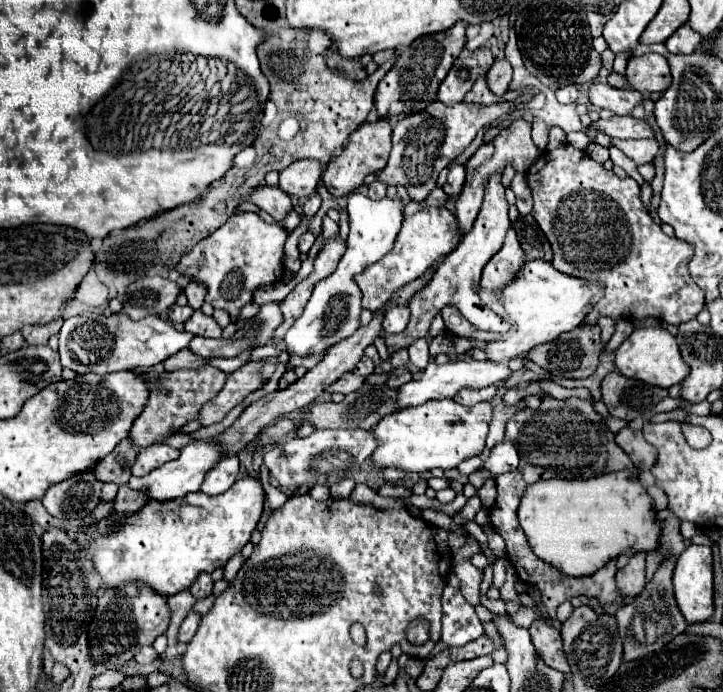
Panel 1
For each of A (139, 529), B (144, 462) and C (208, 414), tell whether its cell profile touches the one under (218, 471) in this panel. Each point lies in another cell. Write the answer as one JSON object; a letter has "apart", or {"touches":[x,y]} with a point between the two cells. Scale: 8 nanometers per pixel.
{"A":{"touches":[222,491]},"B":"apart","C":"apart"}

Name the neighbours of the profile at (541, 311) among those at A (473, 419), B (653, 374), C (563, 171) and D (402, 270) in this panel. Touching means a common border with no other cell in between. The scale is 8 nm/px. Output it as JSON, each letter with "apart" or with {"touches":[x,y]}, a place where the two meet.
{"A":"apart","B":"apart","C":{"touches":[581,279]},"D":"apart"}

